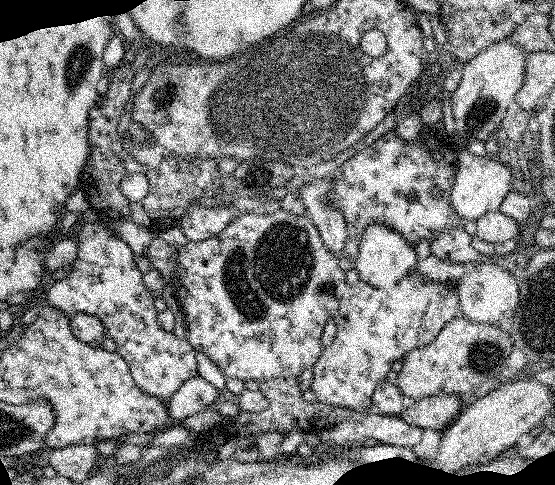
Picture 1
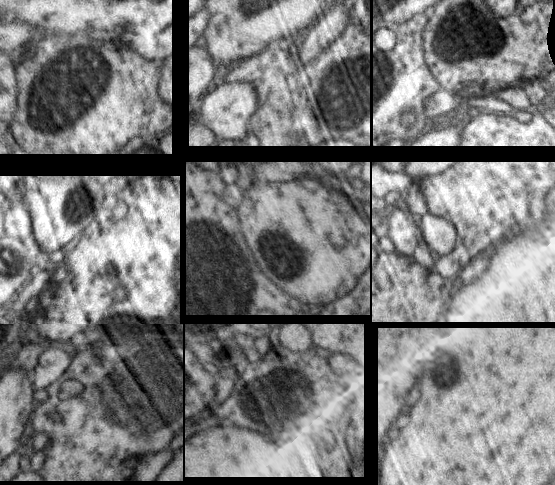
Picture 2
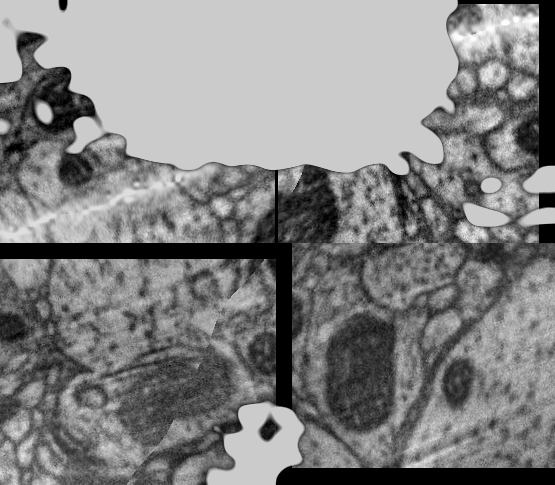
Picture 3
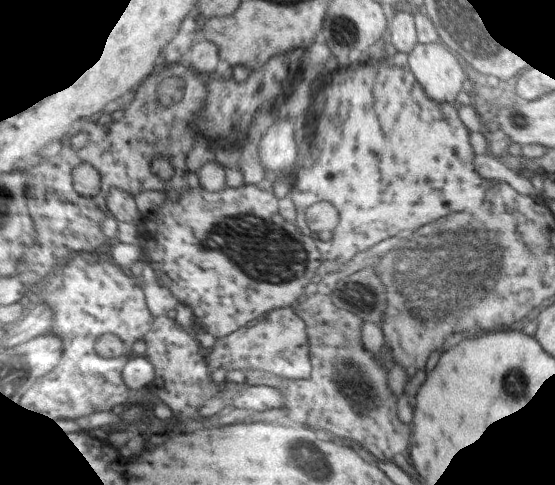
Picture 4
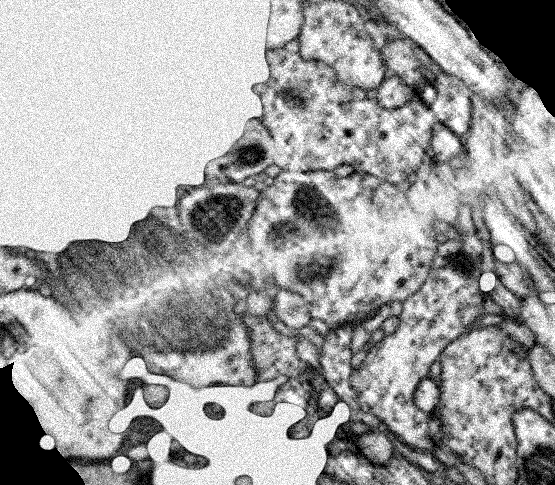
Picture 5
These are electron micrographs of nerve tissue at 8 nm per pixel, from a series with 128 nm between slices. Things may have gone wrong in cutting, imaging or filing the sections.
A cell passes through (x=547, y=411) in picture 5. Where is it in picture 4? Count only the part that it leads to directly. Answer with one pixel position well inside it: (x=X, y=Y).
(x=91, y=298)

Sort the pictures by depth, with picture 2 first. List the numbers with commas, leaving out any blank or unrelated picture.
2, 3, 4, 1, 5

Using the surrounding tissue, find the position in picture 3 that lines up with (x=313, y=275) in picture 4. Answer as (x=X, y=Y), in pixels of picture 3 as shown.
(x=315, y=246)

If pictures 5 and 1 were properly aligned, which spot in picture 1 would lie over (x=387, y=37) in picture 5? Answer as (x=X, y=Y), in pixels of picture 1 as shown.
(x=443, y=416)

